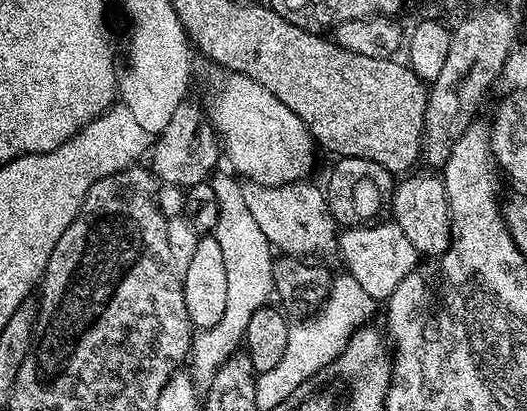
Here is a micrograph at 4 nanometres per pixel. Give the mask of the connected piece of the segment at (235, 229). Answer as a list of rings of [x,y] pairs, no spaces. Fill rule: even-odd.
[[[215,172],[208,182],[219,203],[219,219],[212,236],[220,243],[220,249],[224,251],[224,267],[228,267],[228,307],[224,309],[224,316],[220,323],[216,323],[216,327],[195,332],[192,342],[192,373],[202,383],[213,381],[219,369],[243,348],[248,319],[252,319],[252,315],[256,315],[256,311],[260,311],[271,300],[270,293],[272,297],[275,292],[275,250],[268,239],[264,239],[264,231],[260,231],[252,211],[248,211],[239,178],[229,172],[222,172]]]

